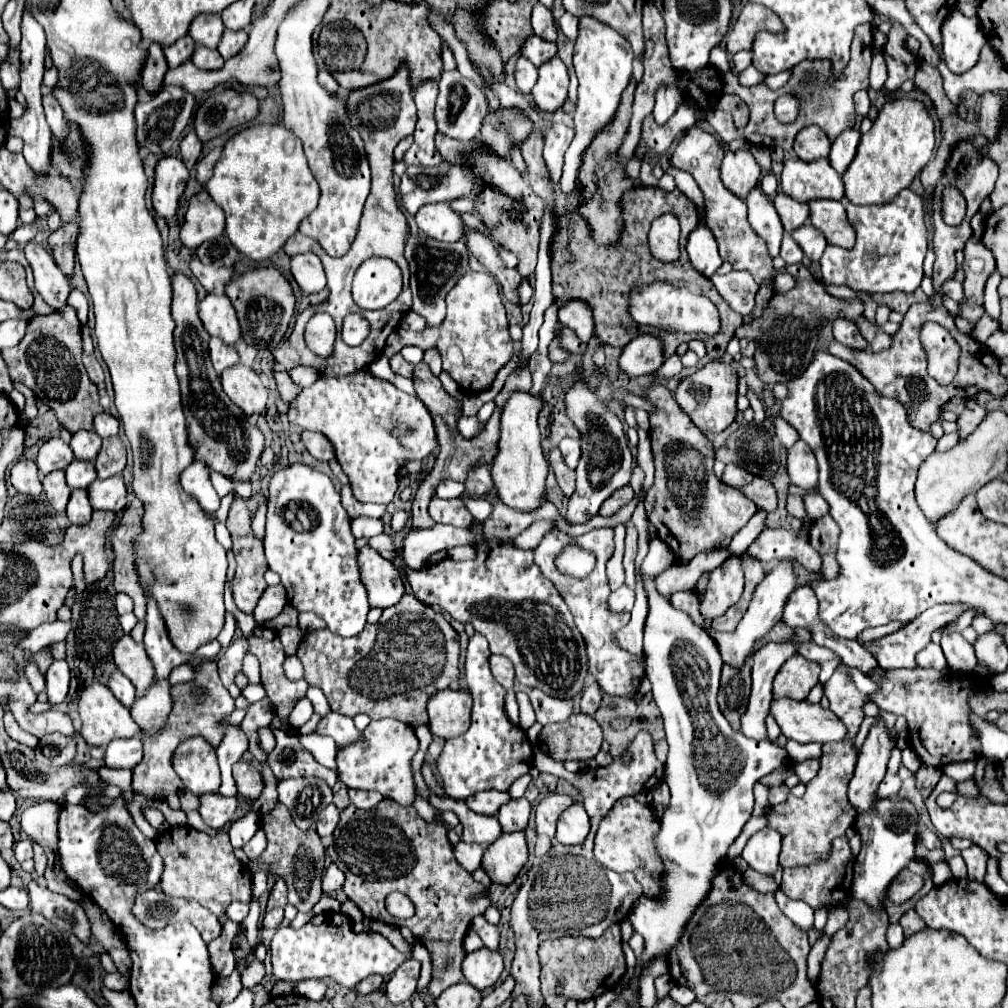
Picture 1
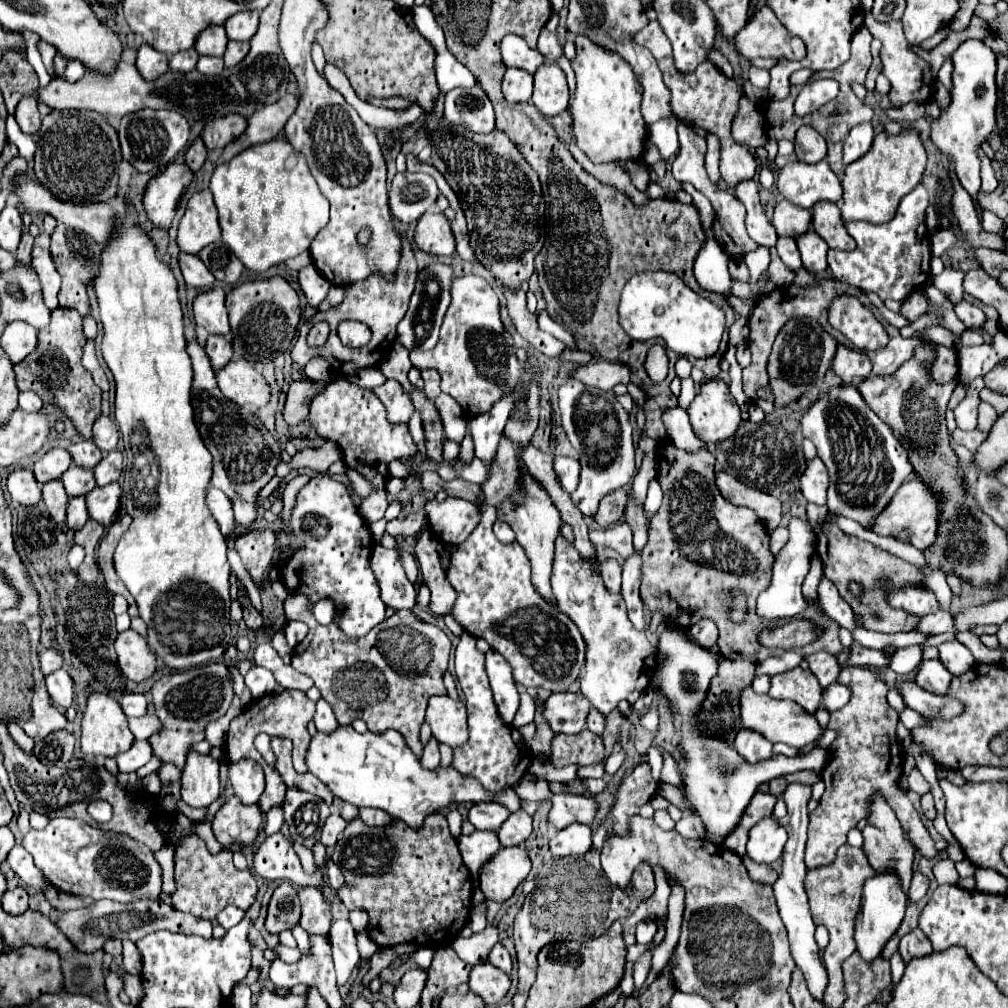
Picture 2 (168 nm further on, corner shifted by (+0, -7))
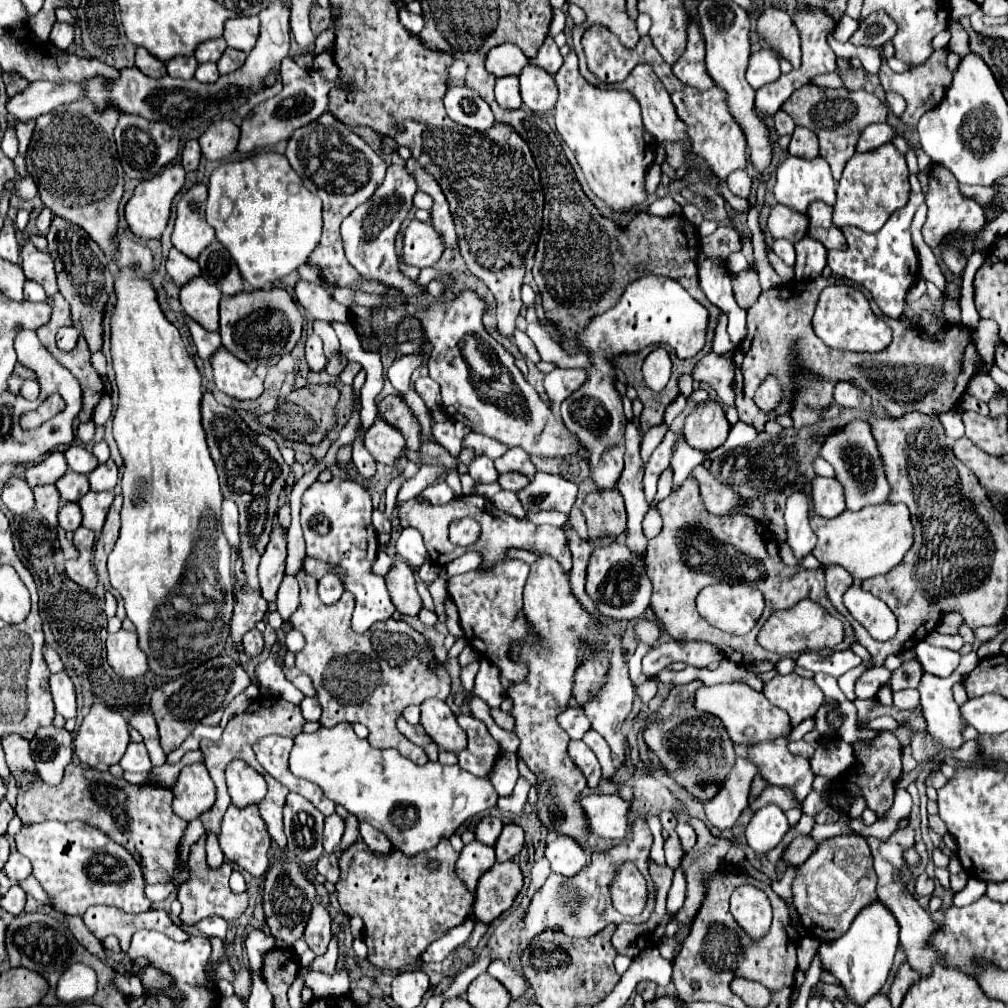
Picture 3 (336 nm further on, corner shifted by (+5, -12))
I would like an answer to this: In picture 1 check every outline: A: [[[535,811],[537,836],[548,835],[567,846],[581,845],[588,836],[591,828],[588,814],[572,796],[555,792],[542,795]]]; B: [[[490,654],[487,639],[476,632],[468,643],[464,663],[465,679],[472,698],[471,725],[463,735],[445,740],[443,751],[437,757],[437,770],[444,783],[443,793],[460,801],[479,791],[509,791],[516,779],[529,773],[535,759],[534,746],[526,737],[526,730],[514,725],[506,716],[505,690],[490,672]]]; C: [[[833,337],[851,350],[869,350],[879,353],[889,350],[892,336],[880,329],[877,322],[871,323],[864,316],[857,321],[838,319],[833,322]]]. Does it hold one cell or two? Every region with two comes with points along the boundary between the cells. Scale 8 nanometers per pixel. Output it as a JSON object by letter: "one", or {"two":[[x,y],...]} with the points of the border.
{"A":{"two":[[574,801],[557,817],[554,838]]},"B":"one","C":{"two":[[855,321],[857,330],[870,348]]}}

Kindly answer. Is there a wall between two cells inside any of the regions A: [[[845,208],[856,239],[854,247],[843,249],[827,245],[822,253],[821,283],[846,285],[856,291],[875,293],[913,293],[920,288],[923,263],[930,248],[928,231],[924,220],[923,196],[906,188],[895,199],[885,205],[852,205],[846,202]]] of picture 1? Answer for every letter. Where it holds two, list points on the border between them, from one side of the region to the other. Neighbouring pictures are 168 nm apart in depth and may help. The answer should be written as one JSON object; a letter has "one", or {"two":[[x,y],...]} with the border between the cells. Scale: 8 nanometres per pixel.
{"A":"one"}

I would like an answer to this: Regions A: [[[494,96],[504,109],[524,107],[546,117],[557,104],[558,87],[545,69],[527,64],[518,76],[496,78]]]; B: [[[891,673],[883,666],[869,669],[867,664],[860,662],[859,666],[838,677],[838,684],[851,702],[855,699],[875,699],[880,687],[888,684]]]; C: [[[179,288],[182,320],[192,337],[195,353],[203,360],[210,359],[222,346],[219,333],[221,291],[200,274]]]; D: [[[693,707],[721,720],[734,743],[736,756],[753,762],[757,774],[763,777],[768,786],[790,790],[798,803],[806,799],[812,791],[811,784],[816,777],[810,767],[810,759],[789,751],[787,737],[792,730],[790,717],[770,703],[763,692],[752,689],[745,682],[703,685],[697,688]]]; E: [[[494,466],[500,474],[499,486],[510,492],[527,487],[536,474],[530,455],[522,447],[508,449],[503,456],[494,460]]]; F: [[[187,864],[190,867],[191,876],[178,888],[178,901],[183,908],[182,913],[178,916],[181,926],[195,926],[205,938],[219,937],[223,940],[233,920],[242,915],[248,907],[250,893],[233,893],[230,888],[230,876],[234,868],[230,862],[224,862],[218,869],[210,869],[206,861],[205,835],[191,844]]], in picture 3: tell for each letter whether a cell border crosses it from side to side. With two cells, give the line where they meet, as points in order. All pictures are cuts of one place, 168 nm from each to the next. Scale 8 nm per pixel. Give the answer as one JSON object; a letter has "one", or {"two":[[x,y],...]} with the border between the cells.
{"A":{"two":[[518,76],[519,94],[523,106]]},"B":{"two":[[868,668],[854,681],[856,698]]},"C":{"two":[[183,313],[186,313],[206,329],[218,332]]},"D":{"two":[[786,738],[778,737],[773,741],[734,744]]},"E":{"two":[[500,474],[509,471],[521,472],[529,480]]},"F":{"two":[[230,923],[221,916],[213,915],[202,918],[194,925]]}}

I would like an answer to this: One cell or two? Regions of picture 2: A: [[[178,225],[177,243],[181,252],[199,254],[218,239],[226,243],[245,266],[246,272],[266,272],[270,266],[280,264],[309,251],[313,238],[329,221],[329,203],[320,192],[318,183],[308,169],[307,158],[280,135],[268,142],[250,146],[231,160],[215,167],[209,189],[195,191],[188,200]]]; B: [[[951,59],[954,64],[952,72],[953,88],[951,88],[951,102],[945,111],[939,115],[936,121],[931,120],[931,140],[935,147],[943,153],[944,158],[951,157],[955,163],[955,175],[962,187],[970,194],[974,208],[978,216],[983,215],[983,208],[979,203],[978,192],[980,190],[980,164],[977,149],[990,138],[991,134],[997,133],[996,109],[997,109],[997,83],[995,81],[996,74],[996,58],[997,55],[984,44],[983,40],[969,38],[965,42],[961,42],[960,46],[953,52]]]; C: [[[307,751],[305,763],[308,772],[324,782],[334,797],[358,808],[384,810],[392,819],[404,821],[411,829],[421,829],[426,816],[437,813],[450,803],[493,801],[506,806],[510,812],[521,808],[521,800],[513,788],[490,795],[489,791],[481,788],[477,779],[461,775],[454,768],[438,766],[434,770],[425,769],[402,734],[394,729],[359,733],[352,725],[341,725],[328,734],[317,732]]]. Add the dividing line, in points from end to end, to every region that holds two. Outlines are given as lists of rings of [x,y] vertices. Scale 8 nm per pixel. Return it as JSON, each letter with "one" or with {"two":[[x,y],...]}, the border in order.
{"A":{"two":[[209,188],[218,217],[221,238]]},"B":"one","C":"one"}

